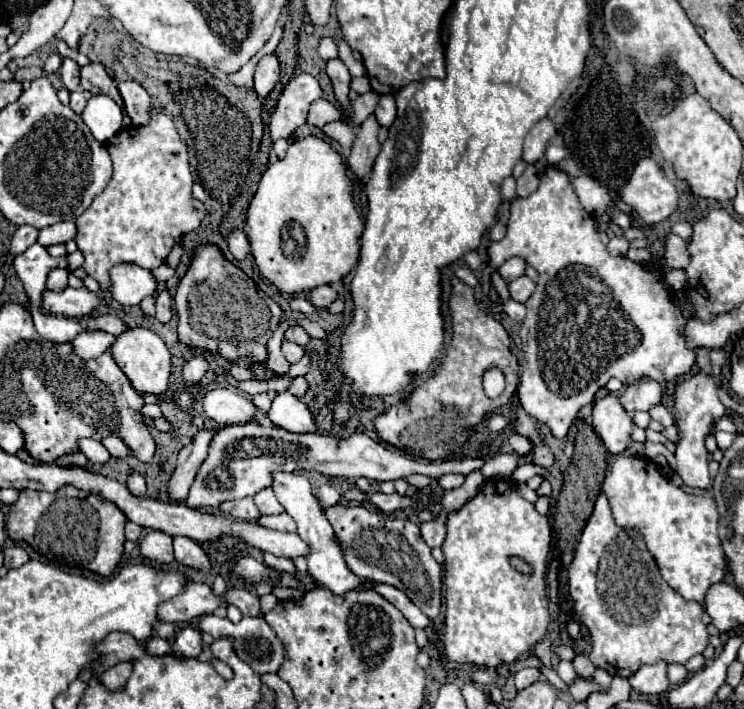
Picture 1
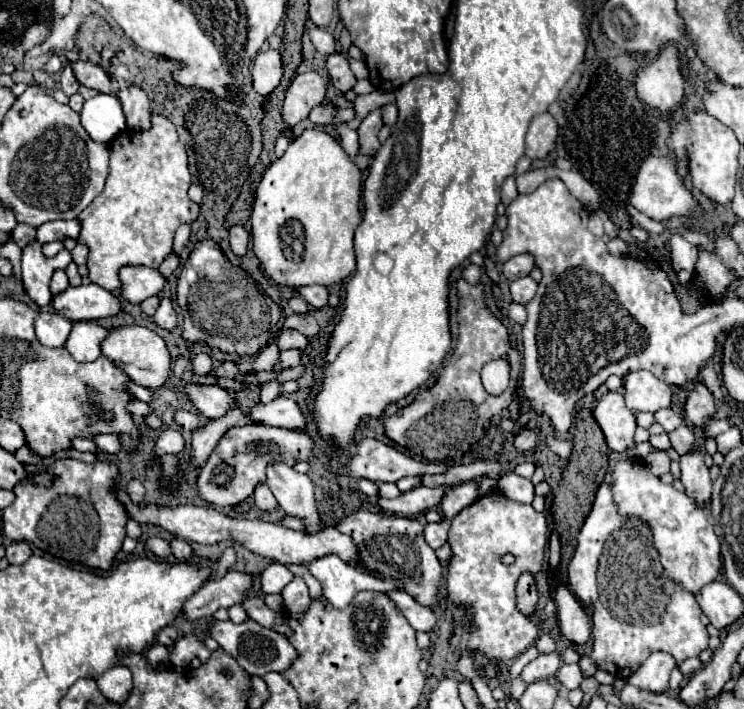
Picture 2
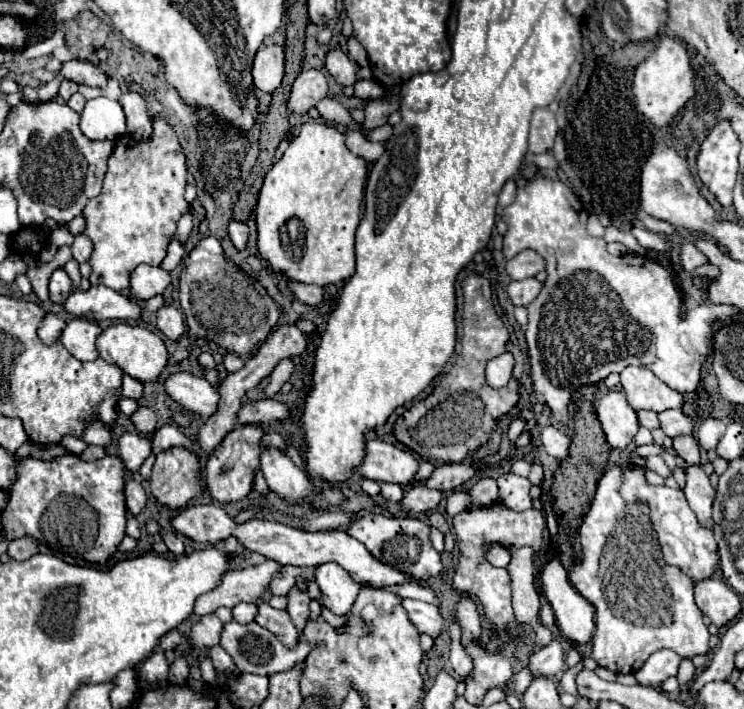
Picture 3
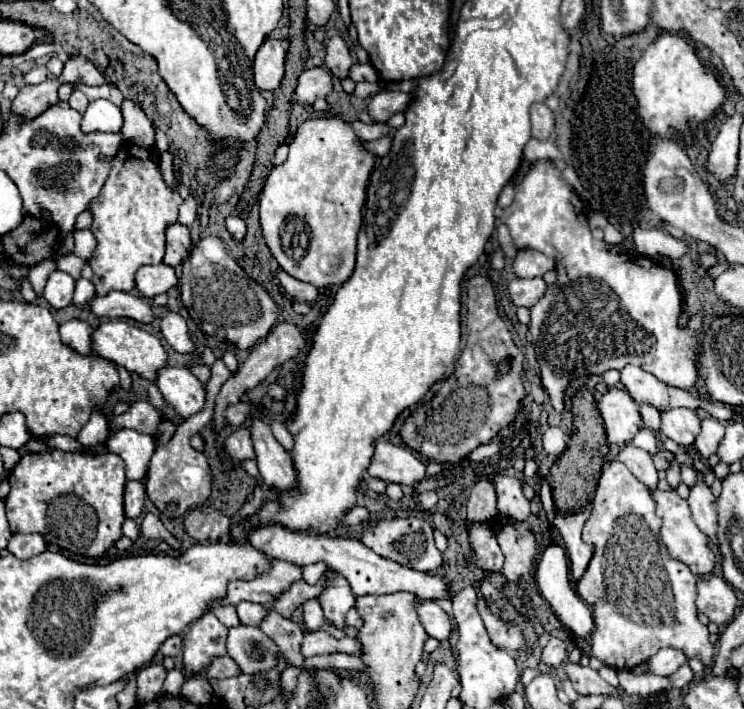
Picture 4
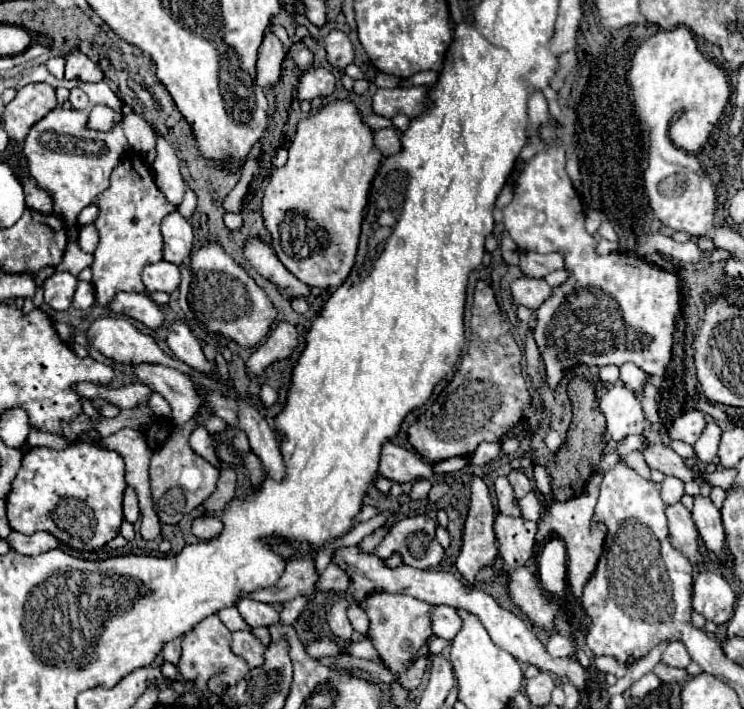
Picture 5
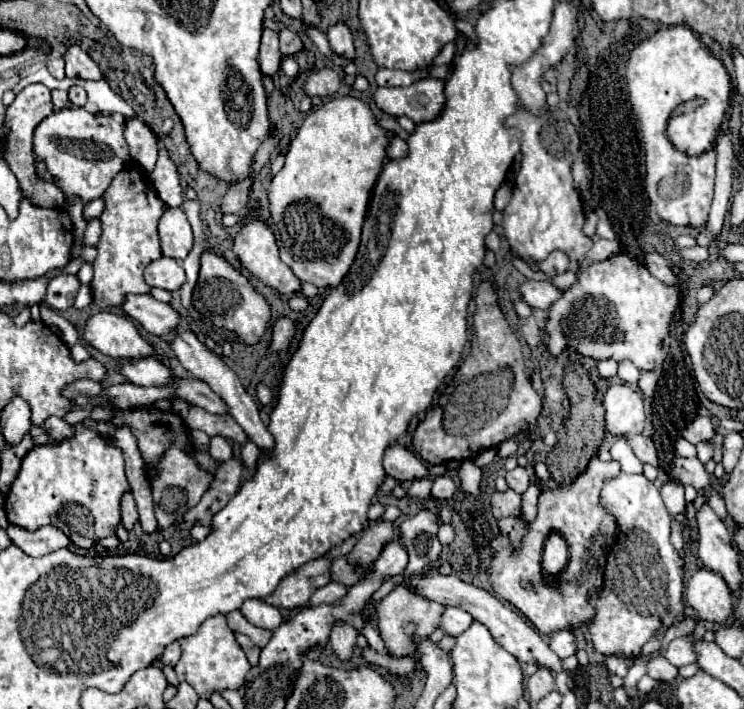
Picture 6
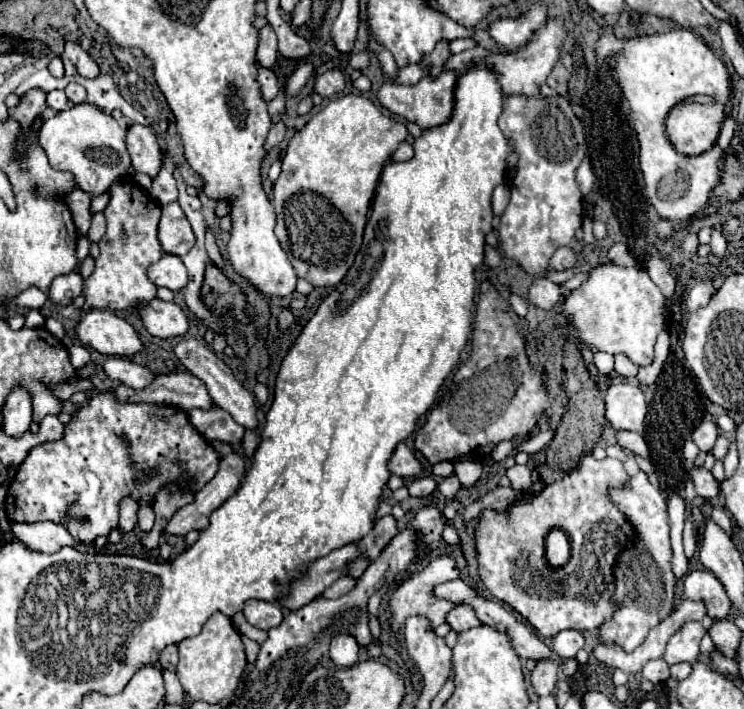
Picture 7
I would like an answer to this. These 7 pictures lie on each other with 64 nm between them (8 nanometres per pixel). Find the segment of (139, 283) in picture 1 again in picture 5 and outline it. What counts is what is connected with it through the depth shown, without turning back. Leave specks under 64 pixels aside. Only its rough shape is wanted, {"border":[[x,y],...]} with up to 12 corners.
{"border":[[160,260],[142,270],[148,292],[174,292],[180,266]]}

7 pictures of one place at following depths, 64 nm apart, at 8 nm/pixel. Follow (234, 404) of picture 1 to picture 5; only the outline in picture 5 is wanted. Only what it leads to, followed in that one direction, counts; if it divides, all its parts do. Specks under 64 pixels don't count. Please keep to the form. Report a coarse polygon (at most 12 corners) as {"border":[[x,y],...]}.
{"border":[[144,362],[134,376],[168,400],[174,424],[202,404],[184,372]]}

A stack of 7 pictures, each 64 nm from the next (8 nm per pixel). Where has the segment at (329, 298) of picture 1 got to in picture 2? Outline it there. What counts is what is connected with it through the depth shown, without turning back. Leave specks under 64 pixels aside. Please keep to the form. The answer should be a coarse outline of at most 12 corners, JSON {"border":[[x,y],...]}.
{"border":[[300,286],[296,290],[312,308],[328,302],[326,286]]}

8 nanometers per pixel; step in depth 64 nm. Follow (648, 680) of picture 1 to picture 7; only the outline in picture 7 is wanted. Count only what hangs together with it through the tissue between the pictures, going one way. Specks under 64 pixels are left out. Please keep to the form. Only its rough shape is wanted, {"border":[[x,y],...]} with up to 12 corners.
{"border":[[686,622],[668,642],[668,664],[694,662],[706,634],[700,622]]}

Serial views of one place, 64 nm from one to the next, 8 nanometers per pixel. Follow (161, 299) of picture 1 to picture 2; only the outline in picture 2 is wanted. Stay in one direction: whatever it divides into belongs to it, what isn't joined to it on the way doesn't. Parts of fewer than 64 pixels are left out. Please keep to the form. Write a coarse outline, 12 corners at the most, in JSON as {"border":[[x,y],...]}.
{"border":[[162,298],[154,322],[172,332],[178,326],[178,312],[168,298]]}

